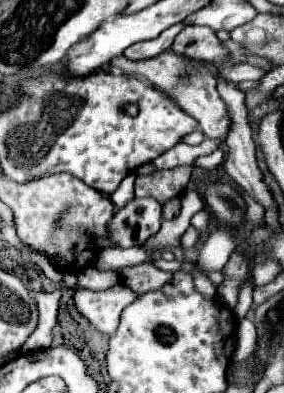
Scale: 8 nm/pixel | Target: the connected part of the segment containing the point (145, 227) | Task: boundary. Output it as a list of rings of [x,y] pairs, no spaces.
[[[133,198],[109,222],[109,240],[117,248],[143,244],[161,228],[161,204],[153,198]]]

